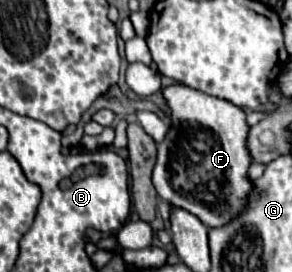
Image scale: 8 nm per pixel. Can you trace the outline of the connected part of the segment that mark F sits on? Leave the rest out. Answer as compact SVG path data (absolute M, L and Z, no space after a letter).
M184 84L162 88L168 108L168 136L158 144L152 182L160 198L180 206L202 220L208 228L222 228L248 210L254 180L248 178L252 156L248 156L246 112L228 100L208 96Z

